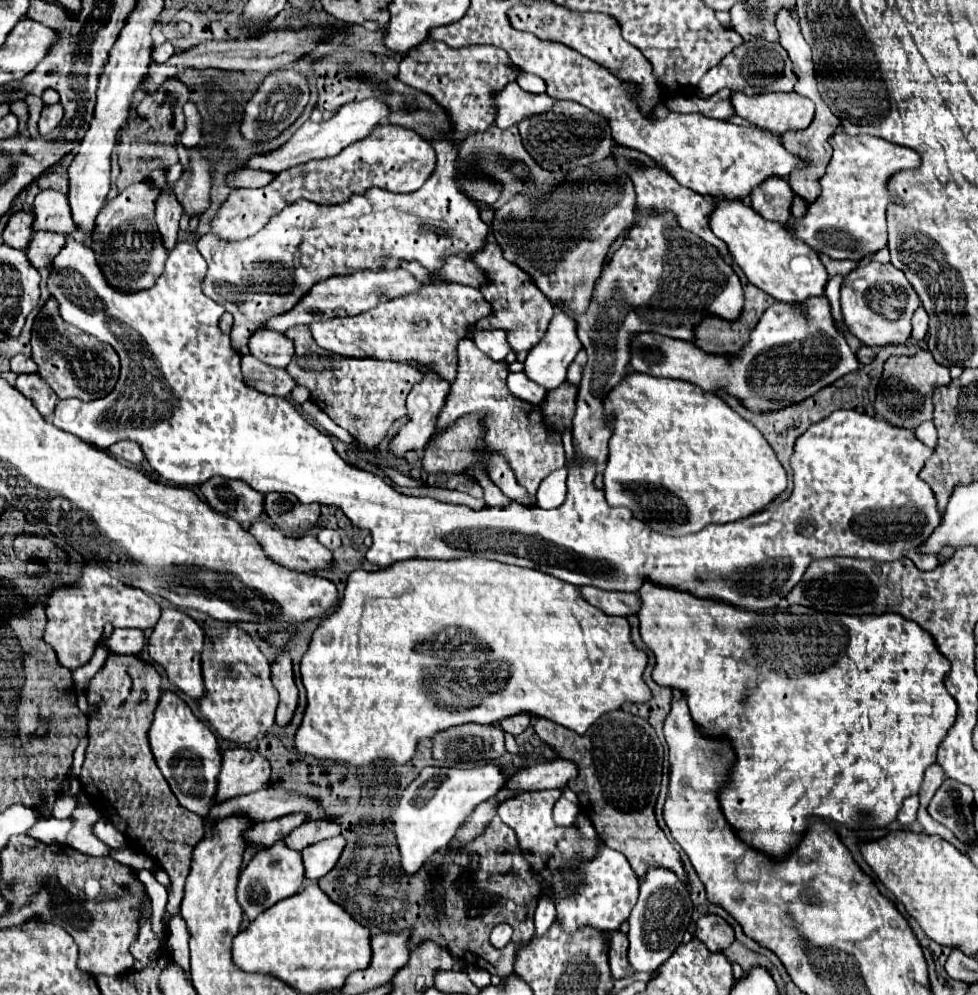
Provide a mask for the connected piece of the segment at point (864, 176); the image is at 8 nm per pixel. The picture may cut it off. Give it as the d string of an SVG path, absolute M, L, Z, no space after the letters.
M836 133L830 145L834 153L820 179L822 195L808 207L806 217L796 221L794 235L814 251L822 251L832 259L872 259L888 245L886 207L890 203L902 203L900 197L888 191L886 183L898 171L918 169L920 155L914 149L872 135L852 137L848 133Z

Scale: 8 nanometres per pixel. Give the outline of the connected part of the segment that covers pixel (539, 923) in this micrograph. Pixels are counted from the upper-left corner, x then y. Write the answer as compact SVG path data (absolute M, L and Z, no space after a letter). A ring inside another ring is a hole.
M542 895L538 909L536 909L536 915L534 915L536 935L544 935L550 929L554 919L556 919L556 907L552 905L552 901L548 901L548 895Z

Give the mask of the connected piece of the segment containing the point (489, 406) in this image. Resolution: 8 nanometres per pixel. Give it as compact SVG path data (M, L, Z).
M462 339L458 345L458 375L450 385L450 395L438 417L436 431L450 427L458 417L466 413L486 411L486 447L502 453L516 473L518 483L526 487L530 495L536 495L540 481L554 469L564 467L564 449L556 433L552 433L552 429L544 423L540 407L508 393L508 387L504 385L504 377L508 377L508 373L510 369L506 361L492 361L490 357L484 357L480 349L476 349L474 341Z

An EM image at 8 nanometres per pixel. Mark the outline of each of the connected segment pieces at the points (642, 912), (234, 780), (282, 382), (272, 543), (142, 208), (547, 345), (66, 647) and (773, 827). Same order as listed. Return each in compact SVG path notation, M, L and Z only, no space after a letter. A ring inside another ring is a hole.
M652 867L644 877L640 877L638 903L630 913L628 931L628 959L636 971L656 971L682 943L682 935L692 921L692 899L688 885L676 877L670 869Z
M228 749L224 751L222 769L218 777L216 801L222 803L232 797L240 797L258 789L264 789L270 781L270 763L254 749Z
M252 355L242 357L242 373L244 373L244 379L248 385L252 385L258 391L268 393L268 395L286 397L296 387L296 381L290 377L290 373L286 369L266 365Z
M256 521L250 527L250 533L264 547L268 557L272 557L280 565L286 565L288 569L296 569L300 573L332 569L332 551L318 543L314 535L304 535L300 539L284 537L278 529L270 527L264 521Z
M134 183L124 189L116 199L108 201L100 215L96 217L90 249L96 255L96 263L104 273L106 281L122 293L136 293L140 289L150 289L156 285L156 277L164 271L164 261L168 257L156 225L150 221L142 223L142 213L152 209L152 185Z
M556 311L552 321L550 321L550 327L548 327L548 333L544 335L544 339L530 349L528 353L528 359L526 359L526 375L536 381L538 385L542 385L544 389L556 389L558 385L564 383L566 379L566 369L568 365L572 363L572 359L576 357L576 353L582 349L582 343L578 339L578 323L574 317L570 317L568 313L562 313L562 311Z
M84 565L74 583L56 587L48 595L46 617L48 623L44 629L44 641L54 649L58 663L72 671L90 661L106 623L144 631L154 627L160 619L160 605L142 589L126 587L112 579L104 569Z
M644 583L638 595L642 599L642 607L638 613L640 635L648 645L648 649L654 655L658 655L658 665L654 667L652 679L662 687L678 689L686 697L690 715L702 735L710 739L728 741L732 745L736 761L728 771L728 783L724 785L724 789L720 789L718 799L726 821L732 825L740 841L758 849L772 861L784 861L784 857L788 857L792 849L796 849L798 841L802 841L808 821L812 817L840 823L852 831L860 827L884 829L896 819L902 801L918 793L924 771L936 761L938 745L948 733L948 729L954 725L956 709L958 709L956 701L946 693L946 687L942 683L950 669L950 661L946 661L938 653L932 635L920 629L920 625L914 625L912 621L900 617L898 613L862 615L862 617L830 615L830 613L794 615L788 611L754 613L712 599L698 599L692 597L690 593L680 593L676 589L666 589L666 587L658 589L658 585L650 585L650 583Z

